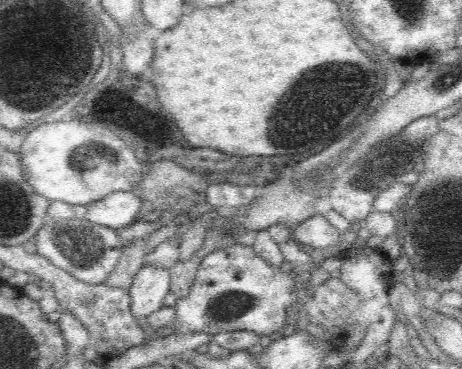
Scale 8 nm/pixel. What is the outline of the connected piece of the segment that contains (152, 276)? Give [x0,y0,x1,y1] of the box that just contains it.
[128,265,170,320]

